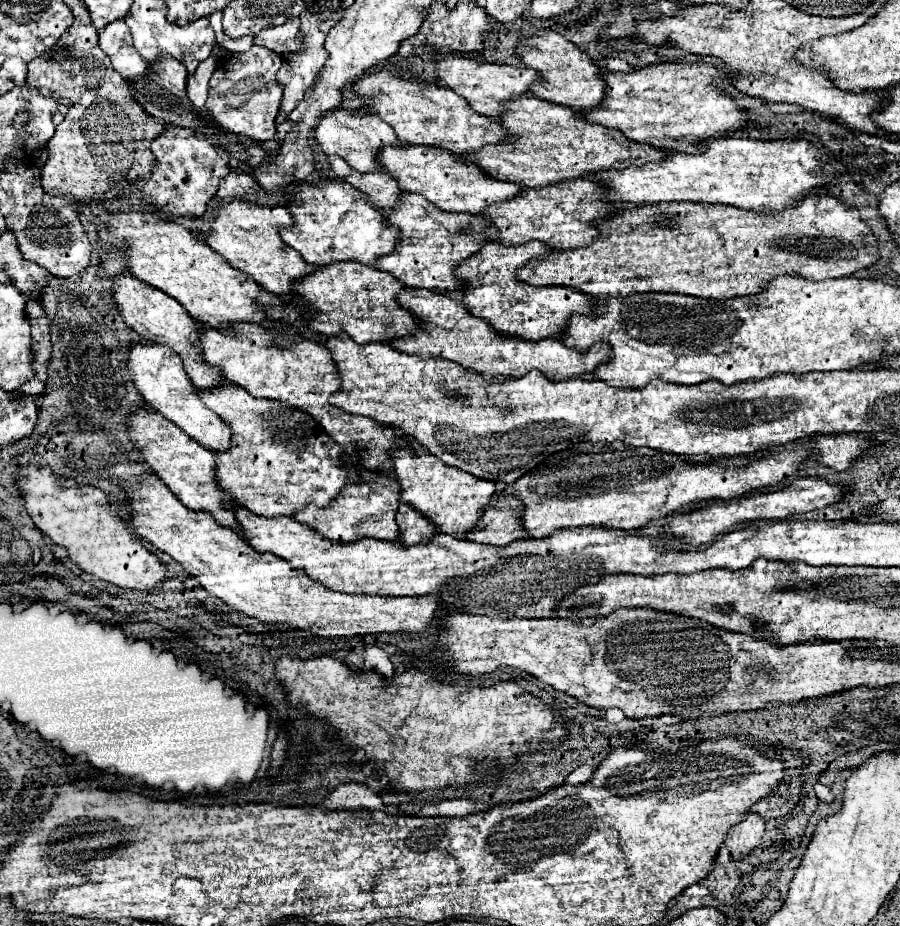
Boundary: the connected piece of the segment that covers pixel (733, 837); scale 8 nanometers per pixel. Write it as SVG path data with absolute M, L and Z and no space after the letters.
M750 810L740 824L734 824L728 830L726 846L730 854L738 860L762 844L762 834L764 834L764 820L758 812Z

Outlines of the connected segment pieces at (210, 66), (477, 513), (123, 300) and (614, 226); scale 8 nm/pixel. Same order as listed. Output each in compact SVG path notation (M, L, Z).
M210 56L204 62L200 62L200 66L196 68L196 72L188 80L188 96L192 96L192 102L204 114L206 114L204 102L206 102L206 96L208 96L208 82L210 82L214 70L216 70L216 58Z
M422 446L414 454L408 450L394 452L394 472L402 486L402 500L416 506L424 516L428 516L442 532L462 538L464 534L476 530L484 510L490 506L494 496L494 482L476 478L460 468L448 466L436 456L432 456Z
M130 274L118 276L114 280L112 292L114 292L114 300L118 304L118 310L120 310L122 318L128 322L128 326L134 332L138 332L142 338L168 346L172 352L176 352L182 358L184 370L192 378L196 388L208 390L208 388L216 388L218 384L226 382L224 372L218 366L210 366L204 362L204 354L202 354L202 346L200 346L202 324L196 318L188 316L188 312L182 308L182 304L178 304L178 300L174 300L172 296L166 296L158 288L154 288L138 278L132 278Z
M806 196L804 200L800 200L800 204L796 208L786 208L782 212L776 214L768 214L768 212L752 212L752 210L744 210L744 208L736 208L736 206L724 206L724 204L696 204L696 202L660 202L660 204L646 204L646 206L632 206L626 208L624 212L612 216L610 220L602 220L598 222L600 228L600 238L586 246L586 248L576 248L576 250L562 250L556 254L550 254L548 258L536 258L530 264L526 264L520 272L518 278L522 278L528 284L534 286L550 286L550 284L560 284L560 286L572 286L576 290L584 290L586 294L592 296L616 296L616 294L632 294L632 292L676 292L676 294L692 294L692 296L700 296L700 298L714 298L714 300L726 300L726 298L736 298L736 296L746 296L746 294L758 294L760 290L764 290L772 278L776 276L784 276L784 274L800 274L808 280L824 280L824 278L842 278L842 276L852 276L858 270L870 268L872 264L878 262L880 254L878 254L878 240L872 234L870 226L860 218L858 208L844 204L840 198L836 196Z

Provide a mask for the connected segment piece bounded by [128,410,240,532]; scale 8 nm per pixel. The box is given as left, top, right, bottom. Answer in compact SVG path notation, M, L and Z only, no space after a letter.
M140 410L132 418L128 418L130 440L136 442L136 448L142 450L144 460L148 462L150 470L158 474L168 488L178 496L178 500L190 510L206 510L214 516L220 526L232 528L240 532L240 524L236 520L236 510L228 504L234 504L234 498L224 492L216 480L216 452L206 450L196 440L188 438L174 422L162 418L160 414L148 414Z

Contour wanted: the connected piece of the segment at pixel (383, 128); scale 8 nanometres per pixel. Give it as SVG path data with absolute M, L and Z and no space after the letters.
M334 110L326 116L322 116L318 128L314 130L314 136L328 156L336 154L336 156L344 158L358 172L378 170L380 168L378 156L384 146L402 146L402 142L394 134L394 130L384 120L380 120L376 114L366 114L364 110L358 110L358 112Z

